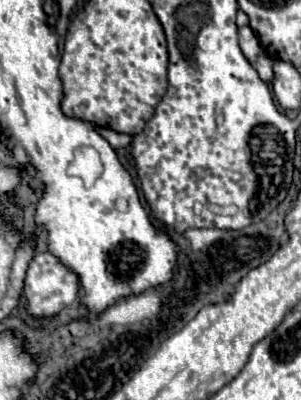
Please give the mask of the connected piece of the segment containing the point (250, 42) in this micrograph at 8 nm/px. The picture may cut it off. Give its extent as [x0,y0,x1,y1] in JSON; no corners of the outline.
[240,26,262,62]

